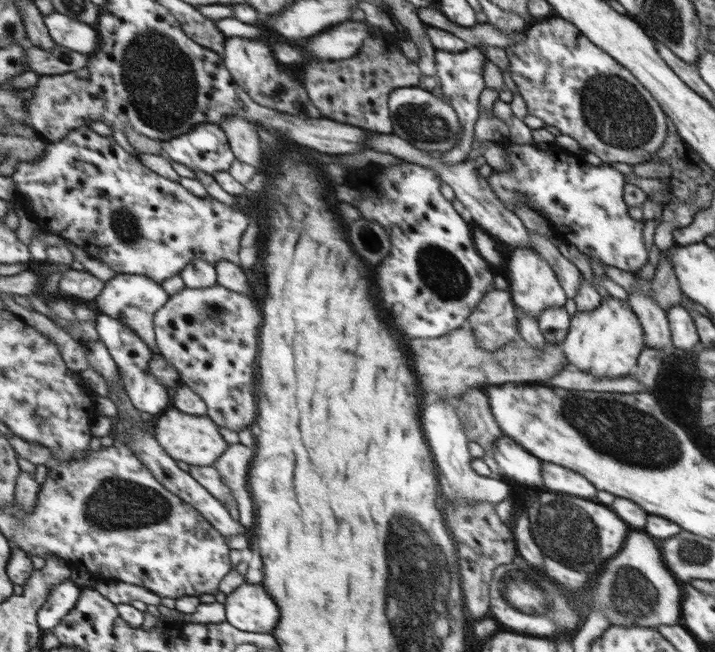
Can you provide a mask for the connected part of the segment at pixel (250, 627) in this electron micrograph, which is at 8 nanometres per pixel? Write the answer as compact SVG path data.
M245 583L226 595L225 617L234 628L244 632L273 632L280 614L265 586Z

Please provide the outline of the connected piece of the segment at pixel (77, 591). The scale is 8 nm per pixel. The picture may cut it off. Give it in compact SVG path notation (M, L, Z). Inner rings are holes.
M75 578L66 580L54 588L49 602L40 611L39 620L46 633L52 632L77 607L83 588L74 581Z

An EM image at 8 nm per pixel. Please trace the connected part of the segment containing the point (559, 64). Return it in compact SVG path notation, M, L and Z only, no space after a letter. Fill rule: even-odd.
M558 16L532 26L525 40L506 47L512 81L522 96L528 114L541 118L550 129L571 136L582 149L593 152L604 164L648 163L666 142L666 116L656 98L628 69L593 44L573 23Z

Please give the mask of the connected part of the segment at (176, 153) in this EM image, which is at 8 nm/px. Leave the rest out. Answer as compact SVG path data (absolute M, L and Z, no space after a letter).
M202 123L185 135L163 141L162 147L175 162L214 176L214 172L228 170L234 162L234 154L222 130L221 125Z

